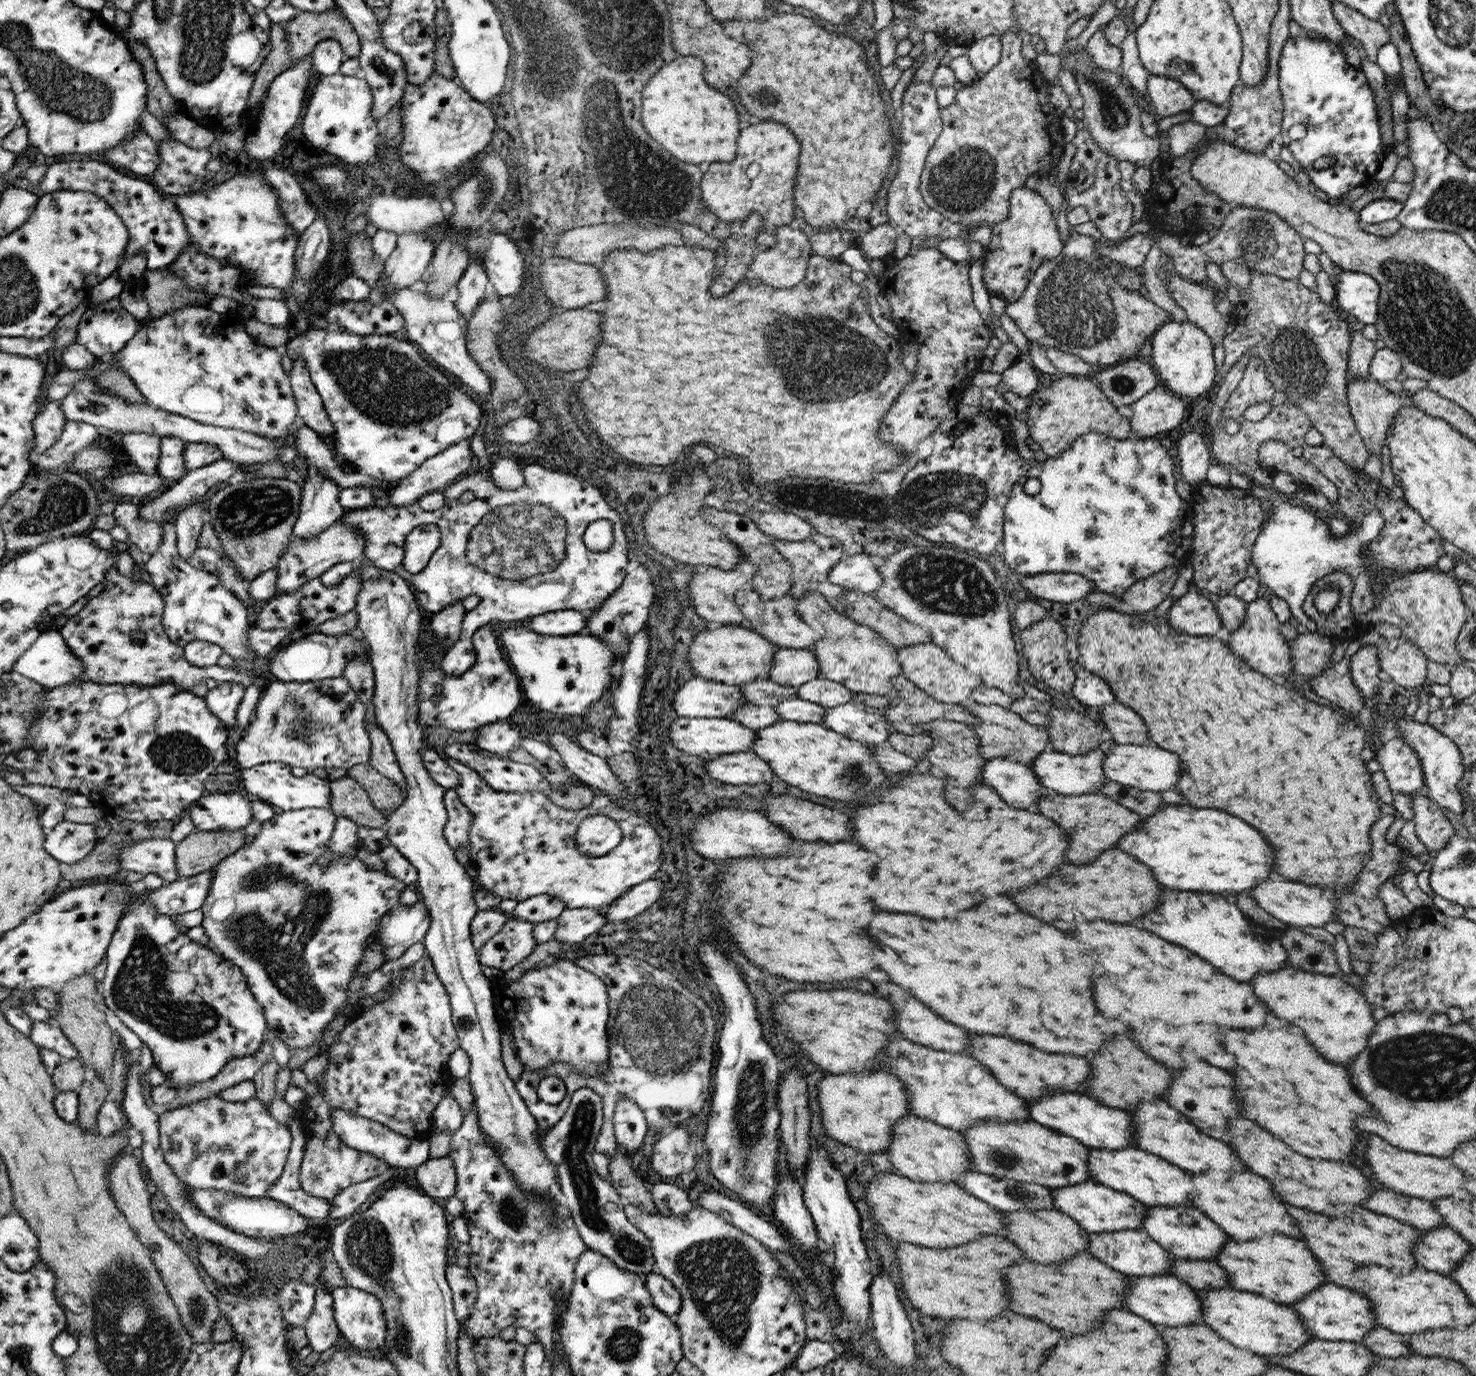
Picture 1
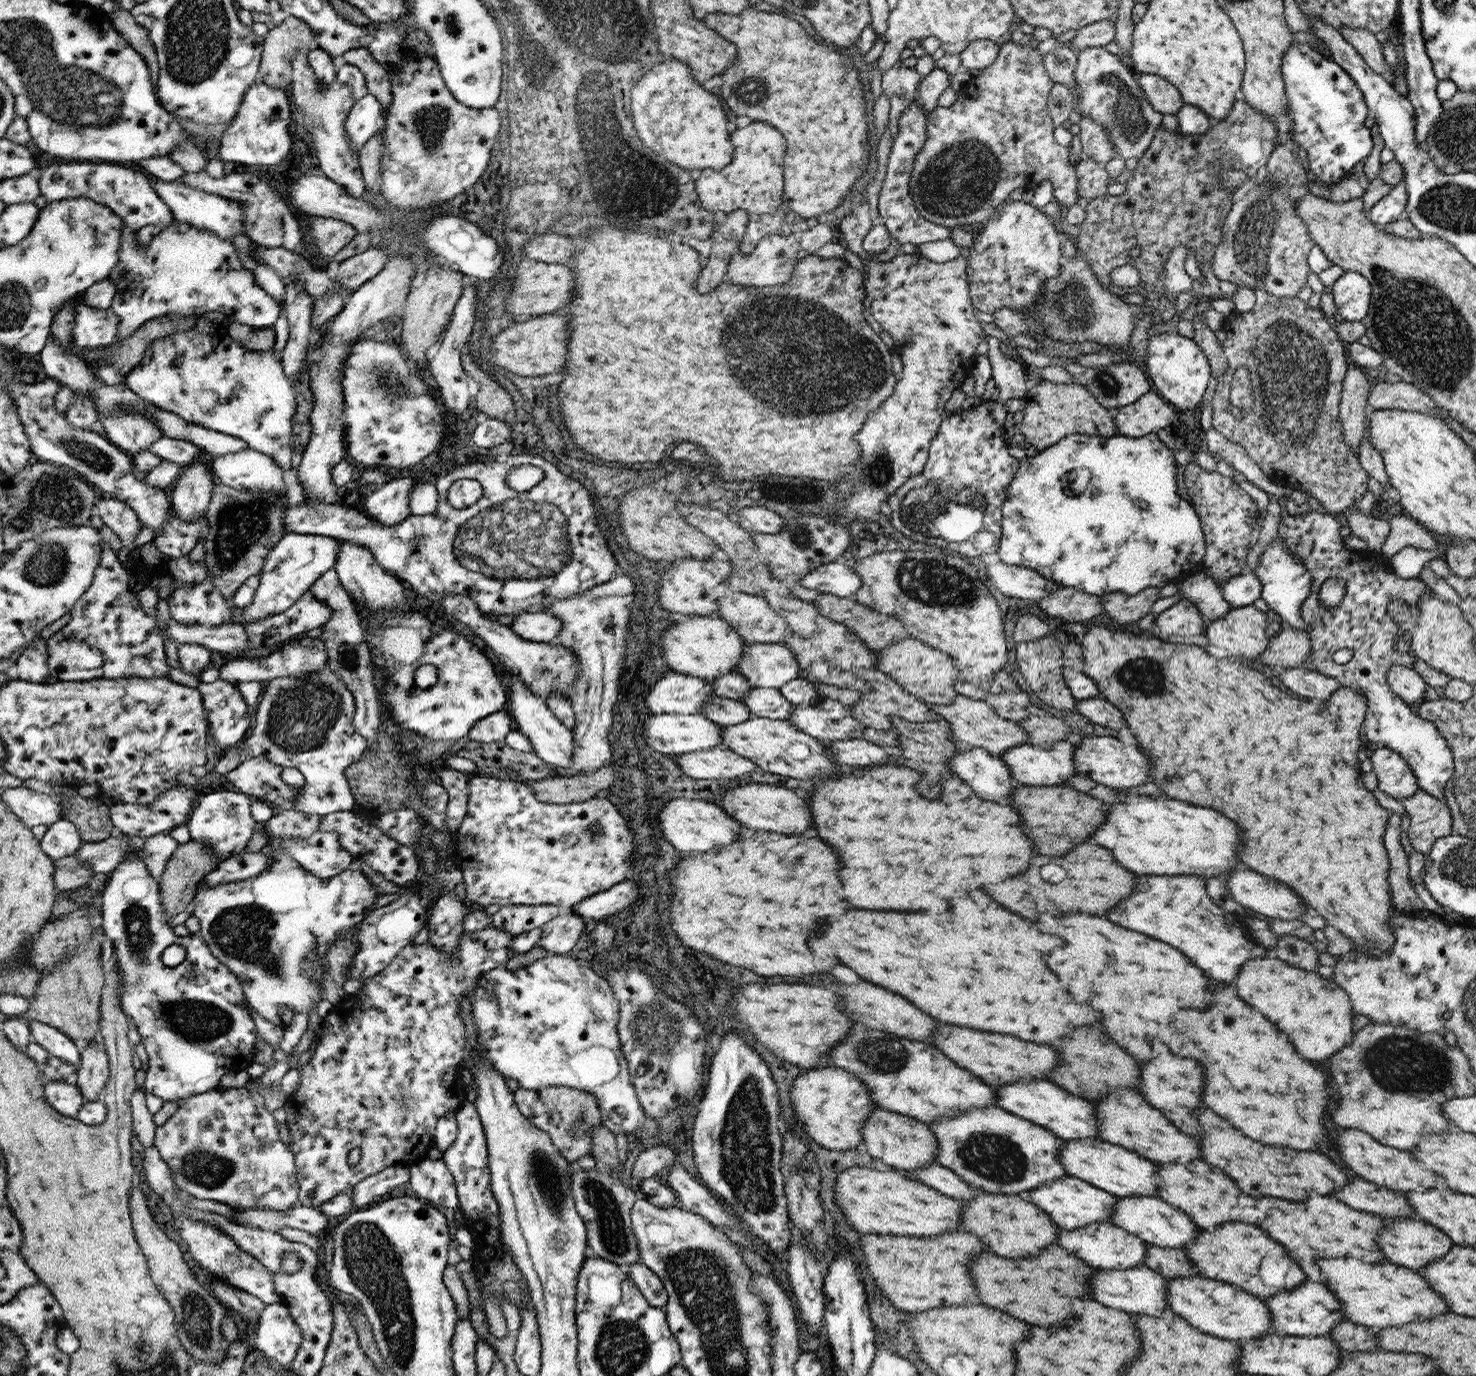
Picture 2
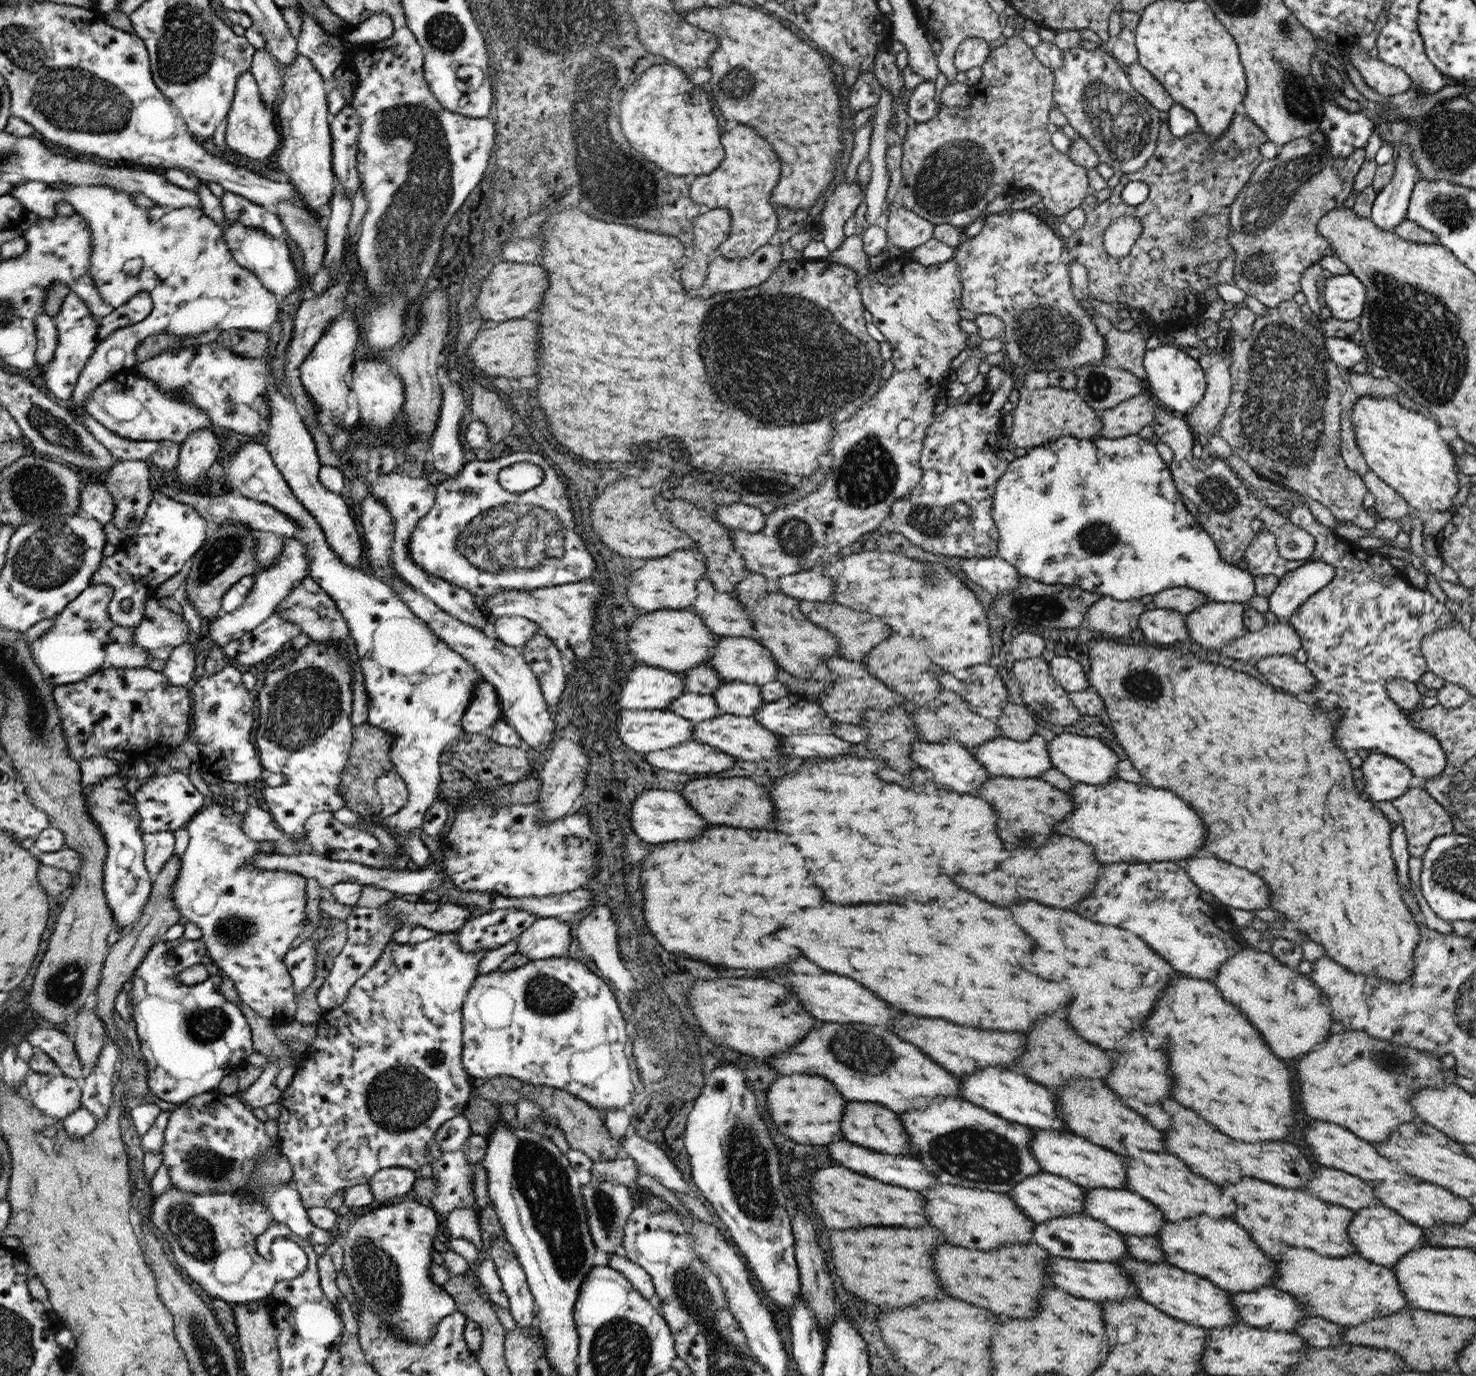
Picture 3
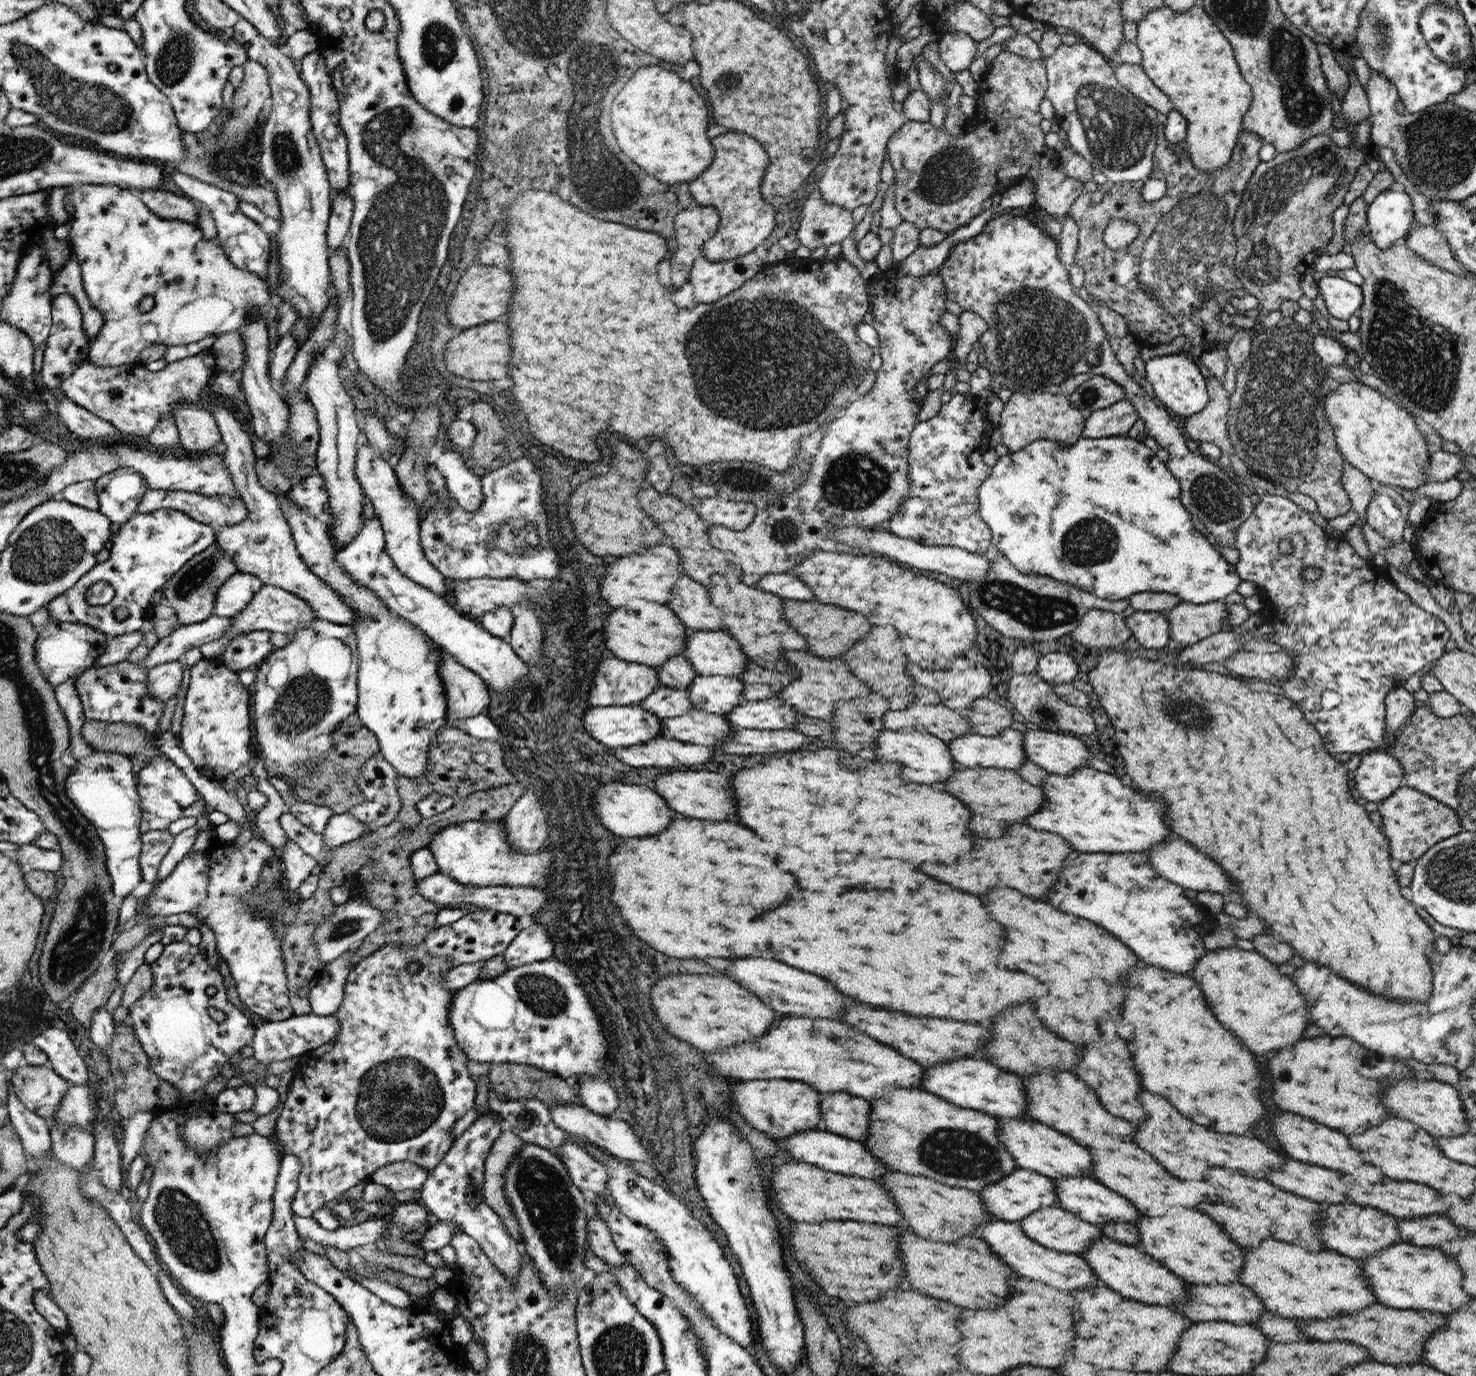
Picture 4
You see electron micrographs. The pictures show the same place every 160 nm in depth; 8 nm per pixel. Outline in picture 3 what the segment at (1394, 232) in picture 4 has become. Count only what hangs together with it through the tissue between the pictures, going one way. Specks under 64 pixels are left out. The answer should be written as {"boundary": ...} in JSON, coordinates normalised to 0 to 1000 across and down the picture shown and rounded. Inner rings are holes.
{"boundary":[[[954,105],[946,108],[945,125],[942,132],[933,140],[928,158],[938,167],[944,167],[953,159],[955,145],[959,132],[959,119]]]}

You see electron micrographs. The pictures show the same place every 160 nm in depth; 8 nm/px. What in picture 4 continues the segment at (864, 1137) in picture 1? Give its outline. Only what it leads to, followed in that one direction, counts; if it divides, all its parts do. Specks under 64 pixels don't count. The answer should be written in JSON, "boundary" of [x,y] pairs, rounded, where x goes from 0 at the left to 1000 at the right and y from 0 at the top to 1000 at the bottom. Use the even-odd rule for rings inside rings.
{"boundary":[[[509,785],[498,788],[495,799],[505,816],[515,823],[530,828],[543,822],[557,818],[556,795],[550,789],[539,785]]]}

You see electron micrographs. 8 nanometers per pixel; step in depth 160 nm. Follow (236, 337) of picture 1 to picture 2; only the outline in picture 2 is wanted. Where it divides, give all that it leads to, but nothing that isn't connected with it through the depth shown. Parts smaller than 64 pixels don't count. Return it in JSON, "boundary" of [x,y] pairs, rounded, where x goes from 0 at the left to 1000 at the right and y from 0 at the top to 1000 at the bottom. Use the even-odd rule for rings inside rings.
{"boundary":[[[130,238],[105,246],[98,260],[86,272],[84,279],[99,292],[117,299],[127,307],[163,318],[169,326],[184,331],[191,342],[198,342],[198,304],[201,286],[192,273],[191,265],[185,254],[173,255],[157,246],[148,247],[147,242],[135,241]],[[33,274],[25,279],[18,279],[17,276],[3,277],[3,281],[12,294],[12,299],[21,320],[22,328],[26,334],[49,340],[70,360],[89,368],[97,382],[100,382],[105,389],[110,384],[116,369],[115,362],[111,360],[110,355],[100,353],[91,347],[89,333],[86,328],[64,313],[53,313],[45,307],[43,300],[37,297],[37,288],[41,283],[38,275]],[[139,421],[131,426],[121,427],[119,422],[118,430],[114,437],[115,448],[121,454],[138,454],[144,456],[157,452],[161,444],[157,442],[149,429]]]}

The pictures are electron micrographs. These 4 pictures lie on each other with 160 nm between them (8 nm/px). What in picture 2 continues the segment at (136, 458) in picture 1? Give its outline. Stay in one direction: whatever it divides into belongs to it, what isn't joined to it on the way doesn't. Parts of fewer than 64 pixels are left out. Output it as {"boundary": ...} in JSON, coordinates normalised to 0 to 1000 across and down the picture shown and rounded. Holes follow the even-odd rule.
{"boundary":[[[82,294],[72,302],[68,302],[74,320],[87,331],[95,330],[110,318],[110,314],[104,304],[93,299],[90,295]]]}

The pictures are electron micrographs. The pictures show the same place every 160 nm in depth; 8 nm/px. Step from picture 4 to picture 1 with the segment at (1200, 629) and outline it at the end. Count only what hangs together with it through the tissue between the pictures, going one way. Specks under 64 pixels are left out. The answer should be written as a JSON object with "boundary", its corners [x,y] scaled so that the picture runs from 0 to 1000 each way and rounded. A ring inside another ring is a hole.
{"boundary":[[[859,432],[856,435],[851,435],[845,439],[843,453],[840,456],[834,459],[832,466],[829,468],[836,474],[836,477],[841,478],[842,480],[855,490],[869,491],[870,493],[874,493],[876,490],[874,467],[869,462],[868,453],[860,441]]]}

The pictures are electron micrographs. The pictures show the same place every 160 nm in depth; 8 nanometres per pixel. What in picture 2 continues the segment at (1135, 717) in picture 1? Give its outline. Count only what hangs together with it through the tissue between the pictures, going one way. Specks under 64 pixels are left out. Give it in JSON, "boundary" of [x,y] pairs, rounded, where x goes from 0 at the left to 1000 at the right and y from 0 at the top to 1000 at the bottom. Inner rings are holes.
{"boundary":[[[743,506],[729,510],[730,516],[743,526],[759,531],[763,528],[761,517],[749,507]]]}

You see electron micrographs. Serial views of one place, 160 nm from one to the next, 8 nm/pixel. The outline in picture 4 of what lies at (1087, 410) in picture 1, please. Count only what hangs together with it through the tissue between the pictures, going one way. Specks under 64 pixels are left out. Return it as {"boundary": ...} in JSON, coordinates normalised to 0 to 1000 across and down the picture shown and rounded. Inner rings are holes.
{"boundary":[[[687,284],[680,294],[678,306],[675,309],[679,315],[679,322],[684,328],[690,328],[699,320],[710,319],[718,323],[728,323],[735,310],[735,302],[722,288],[706,284]]]}

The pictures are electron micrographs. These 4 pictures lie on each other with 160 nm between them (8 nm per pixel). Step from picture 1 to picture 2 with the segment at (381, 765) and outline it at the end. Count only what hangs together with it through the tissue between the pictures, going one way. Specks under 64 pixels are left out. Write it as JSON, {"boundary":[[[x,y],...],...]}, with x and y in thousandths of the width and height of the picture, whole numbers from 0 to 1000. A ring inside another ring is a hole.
{"boundary":[[[226,413],[217,417],[209,430],[215,435],[215,438],[220,438],[225,445],[222,451],[218,454],[218,461],[216,464],[220,467],[221,474],[222,474],[222,484],[230,494],[235,497],[241,507],[241,523],[240,529],[243,533],[248,536],[249,540],[255,536],[258,529],[258,519],[257,515],[257,505],[254,499],[254,492],[253,491],[253,483],[249,469],[247,467],[247,459],[244,456],[243,446],[240,443],[240,439],[237,436],[236,430],[232,427],[229,422],[229,416]]]}

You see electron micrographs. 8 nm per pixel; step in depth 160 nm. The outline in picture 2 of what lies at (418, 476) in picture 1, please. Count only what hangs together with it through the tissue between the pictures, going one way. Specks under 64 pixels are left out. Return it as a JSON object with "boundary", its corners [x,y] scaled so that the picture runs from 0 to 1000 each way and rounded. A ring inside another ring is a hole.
{"boundary":[[[287,340],[287,344],[290,343],[292,346],[288,348],[287,345],[280,346],[279,347],[271,347],[269,347],[263,347],[261,350],[258,350],[257,355],[255,355],[252,359],[251,359],[249,362],[246,363],[246,371],[247,374],[249,374],[252,378],[255,377],[257,381],[267,382],[270,379],[272,379],[276,374],[278,374],[278,369],[278,360],[280,356],[280,353],[282,353],[284,350],[287,349],[294,349],[295,345],[291,342],[291,341]]]}

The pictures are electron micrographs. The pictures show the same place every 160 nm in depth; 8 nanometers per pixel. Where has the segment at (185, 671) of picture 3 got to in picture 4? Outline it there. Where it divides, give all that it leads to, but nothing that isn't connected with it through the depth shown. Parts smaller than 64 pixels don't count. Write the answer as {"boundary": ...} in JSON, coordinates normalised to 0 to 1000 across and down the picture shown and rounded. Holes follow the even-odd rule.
{"boundary":[[[121,480],[108,482],[100,487],[101,504],[111,510],[116,510],[122,501],[125,483]]]}

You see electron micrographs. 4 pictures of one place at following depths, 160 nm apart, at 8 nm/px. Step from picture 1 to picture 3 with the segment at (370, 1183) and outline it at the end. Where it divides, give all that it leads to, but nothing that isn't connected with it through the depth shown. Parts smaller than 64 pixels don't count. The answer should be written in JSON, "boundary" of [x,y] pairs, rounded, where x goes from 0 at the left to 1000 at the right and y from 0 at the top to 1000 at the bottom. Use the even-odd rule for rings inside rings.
{"boundary":[[[268,847],[264,849],[258,849],[249,859],[252,868],[256,873],[264,873],[268,869],[272,869],[280,865],[283,852],[275,848]]]}

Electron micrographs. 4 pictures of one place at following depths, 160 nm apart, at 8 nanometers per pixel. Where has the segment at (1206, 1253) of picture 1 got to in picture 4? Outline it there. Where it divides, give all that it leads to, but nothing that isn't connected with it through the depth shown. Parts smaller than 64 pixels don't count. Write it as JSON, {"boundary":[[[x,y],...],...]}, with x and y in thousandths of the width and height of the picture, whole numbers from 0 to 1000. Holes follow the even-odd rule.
{"boundary":[[[722,855],[721,856],[713,857],[715,861],[715,873],[716,876],[726,881],[733,887],[741,890],[747,891],[749,888],[766,888],[770,890],[772,887],[772,879],[762,869],[751,865],[747,860],[741,858],[741,856],[736,855]]]}

